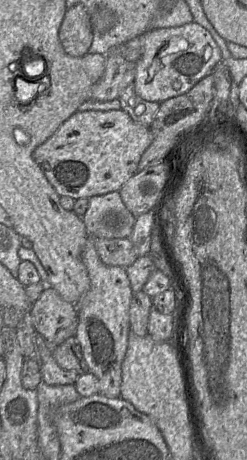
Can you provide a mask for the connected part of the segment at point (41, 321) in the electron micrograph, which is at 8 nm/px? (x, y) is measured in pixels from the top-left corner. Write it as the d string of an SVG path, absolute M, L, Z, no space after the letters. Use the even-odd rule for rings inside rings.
M46 285L40 297L32 304L30 317L36 331L46 341L53 341L59 330L77 323L77 310L56 289Z

